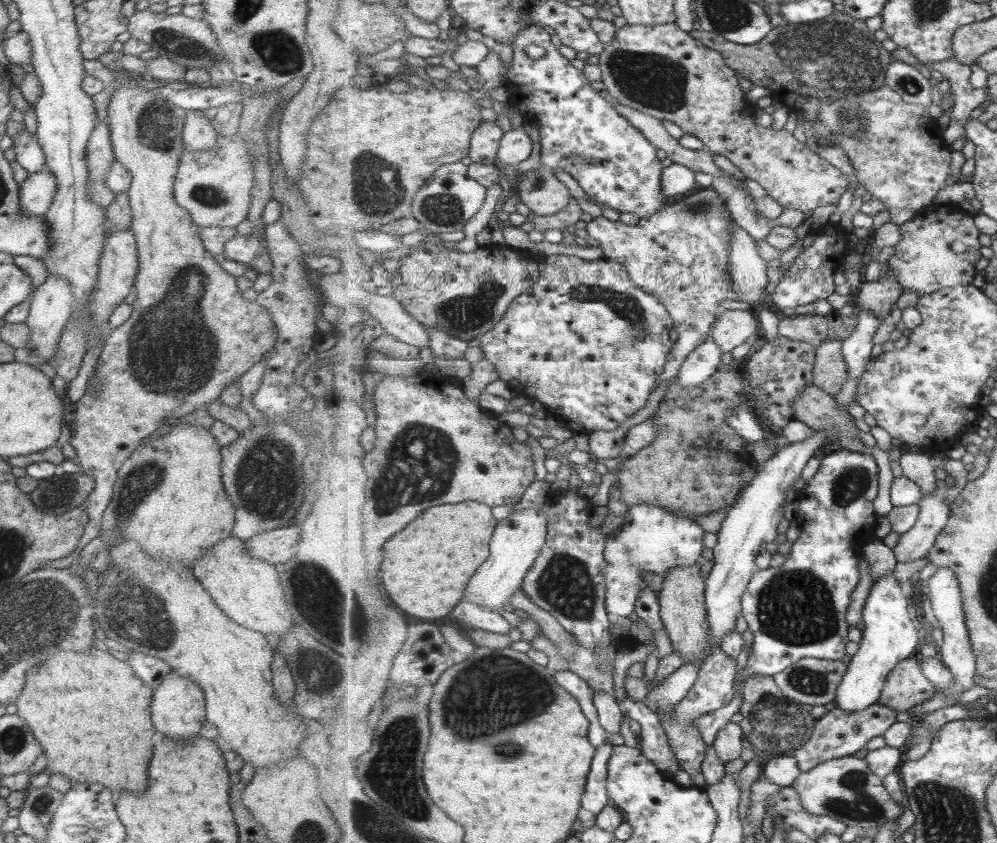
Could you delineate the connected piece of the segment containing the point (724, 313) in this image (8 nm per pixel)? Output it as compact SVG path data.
M721 310L711 335L723 352L731 353L750 342L757 330L760 330L760 320L751 310Z

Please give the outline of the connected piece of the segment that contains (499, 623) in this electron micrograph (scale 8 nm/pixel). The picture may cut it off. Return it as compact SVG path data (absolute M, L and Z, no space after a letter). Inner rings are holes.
M463 600L451 612L451 616L467 626L472 626L473 629L478 628L481 631L515 636L515 627L511 626L501 614L474 602Z

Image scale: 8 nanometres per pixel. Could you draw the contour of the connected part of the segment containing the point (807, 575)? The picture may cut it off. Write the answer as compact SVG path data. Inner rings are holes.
M841 449L835 451L830 455L827 455L821 461L819 472L810 480L807 486L799 493L799 509L800 514L797 520L800 524L801 535L793 542L791 551L789 553L788 560L779 567L768 567L767 569L761 569L750 582L746 593L742 598L742 616L746 619L748 628L754 632L754 643L752 646L752 652L749 654L747 664L743 667L743 670L739 671L739 675L742 676L745 682L749 679L749 676L753 675L769 675L775 676L783 670L786 670L795 662L803 660L803 658L820 658L821 660L843 660L847 656L847 644L849 644L849 626L848 622L848 610L850 609L853 601L853 593L858 587L862 570L860 569L860 557L861 550L871 543L875 534L875 526L877 526L878 515L875 514L875 506L873 502L877 500L877 494L879 494L879 466L875 462L875 458L870 452L857 453L849 450Z

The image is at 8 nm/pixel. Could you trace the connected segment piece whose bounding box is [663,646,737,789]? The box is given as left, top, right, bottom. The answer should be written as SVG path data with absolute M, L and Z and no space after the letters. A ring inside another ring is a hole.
M717 646L713 654L701 666L701 674L699 674L699 679L695 686L691 688L688 696L683 698L683 702L675 707L673 719L671 721L663 721L665 732L668 735L667 738L669 738L669 746L671 746L673 754L679 759L682 769L691 776L691 780L699 788L705 789L707 787L706 776L702 771L707 746L701 732L699 732L699 727L694 721L725 708L725 706L728 706L735 700L736 678L737 660L729 656L720 646Z

